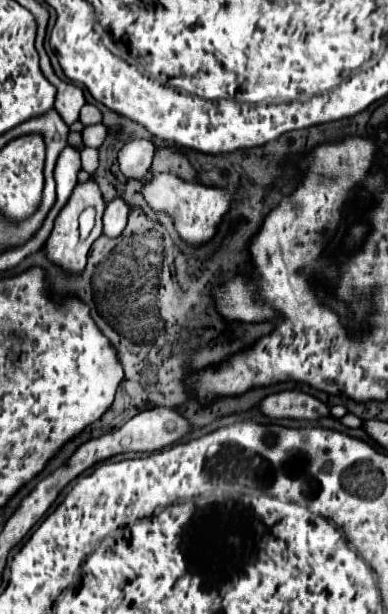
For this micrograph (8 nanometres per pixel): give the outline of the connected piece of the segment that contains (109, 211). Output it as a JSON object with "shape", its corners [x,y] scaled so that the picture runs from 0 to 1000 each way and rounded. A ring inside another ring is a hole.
{"shape":[[[294,322],[268,345],[268,384],[299,388],[309,378],[325,371],[325,355],[330,355],[335,336],[314,322]]]}

